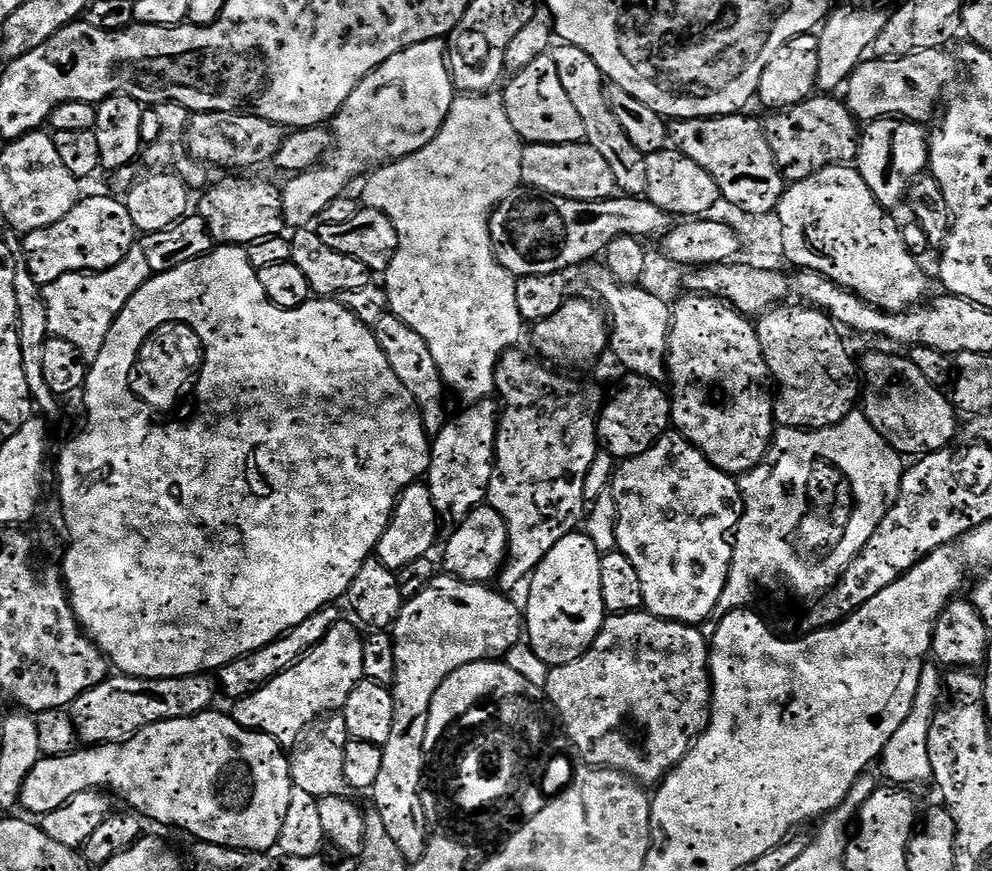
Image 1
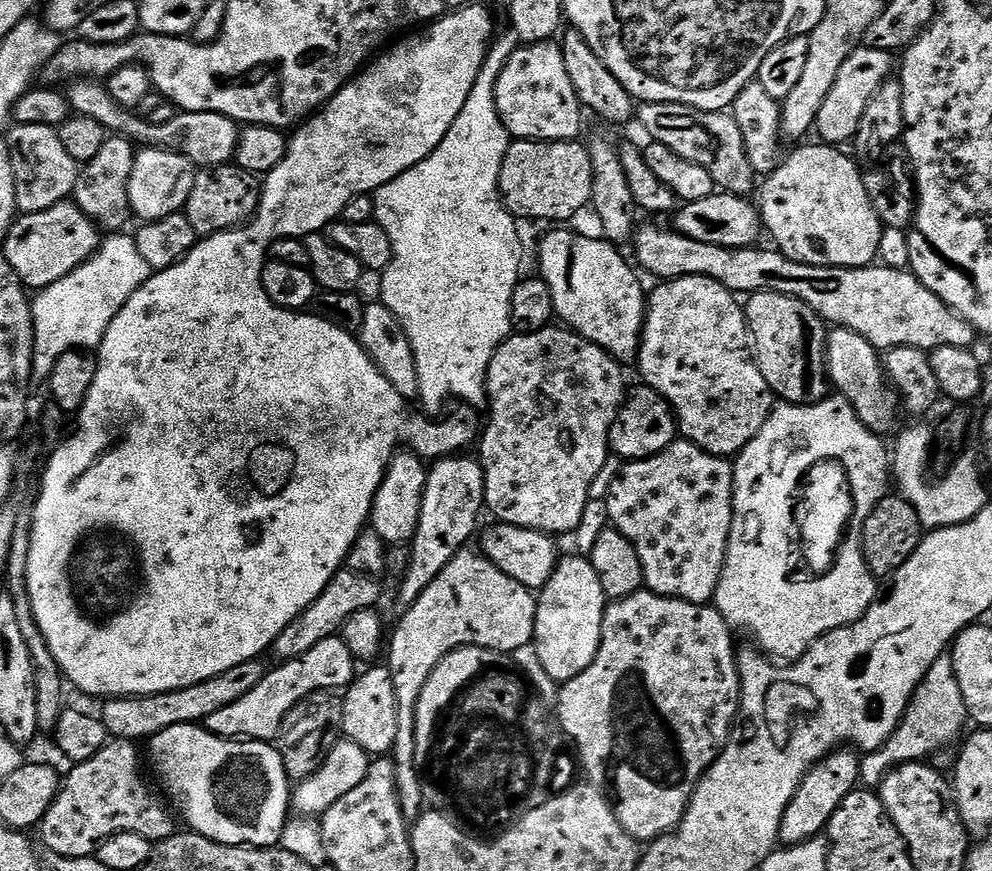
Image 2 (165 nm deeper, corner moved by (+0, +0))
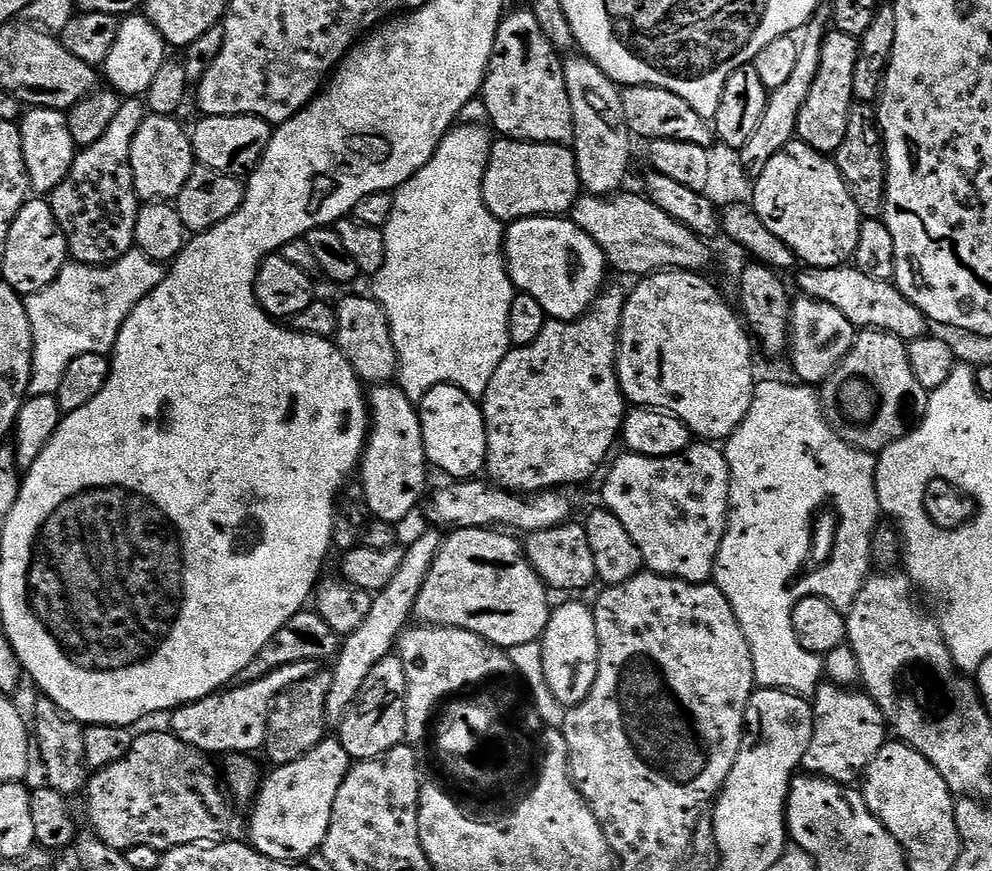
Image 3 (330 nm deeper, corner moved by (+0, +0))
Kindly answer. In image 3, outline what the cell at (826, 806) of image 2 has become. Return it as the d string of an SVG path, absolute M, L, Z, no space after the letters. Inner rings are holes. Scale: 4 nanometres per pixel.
M831 682L821 683L816 689L811 701L812 737L804 751L802 765L805 773L849 786L861 779L864 769L870 766L890 736L882 710L878 710L868 693L863 690L852 691L856 690Z

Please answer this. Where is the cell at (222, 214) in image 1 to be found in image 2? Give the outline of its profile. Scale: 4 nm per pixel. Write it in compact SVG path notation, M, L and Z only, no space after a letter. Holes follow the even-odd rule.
M232 162L197 171L194 190L190 190L190 198L186 205L190 226L201 237L241 227L255 217L256 209L260 206L261 187L261 181L253 173L237 168Z

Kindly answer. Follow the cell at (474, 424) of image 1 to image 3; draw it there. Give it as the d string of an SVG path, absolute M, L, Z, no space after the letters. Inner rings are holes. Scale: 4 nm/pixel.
M428 531L432 532L422 533L412 545L404 548L402 566L398 566L398 571L394 578L390 578L389 584L373 595L369 616L363 620L362 626L358 626L358 630L354 630L354 634L343 637L340 651L336 653L330 668L332 685L324 707L329 725L340 725L345 713L362 690L362 682L370 678L370 670L374 670L374 666L378 666L382 658L393 655L401 632L409 627L416 610L418 594L422 594L422 582L426 582L426 574L430 574L430 566L442 543L439 531Z

